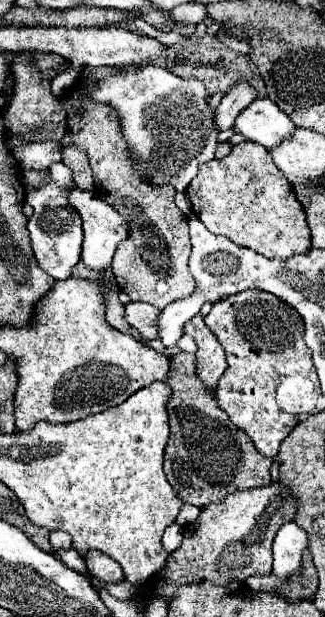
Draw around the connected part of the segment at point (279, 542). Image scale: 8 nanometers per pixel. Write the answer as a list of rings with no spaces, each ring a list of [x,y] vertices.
[[[285,522],[273,540],[273,574],[293,576],[301,572],[301,560],[307,550],[307,536],[295,522]]]

